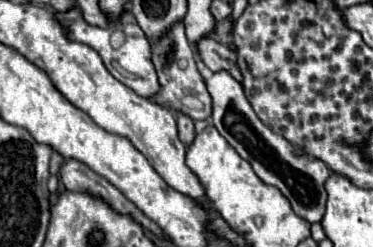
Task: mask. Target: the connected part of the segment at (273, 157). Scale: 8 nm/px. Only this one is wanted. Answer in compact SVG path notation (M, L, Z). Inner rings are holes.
M214 73L206 79L208 93L212 97L212 125L218 133L236 149L236 153L246 159L254 173L266 183L274 185L282 191L282 195L290 201L294 213L308 223L318 223L324 215L326 207L326 191L324 183L330 177L330 169L304 153L298 153L292 143L288 143L282 135L274 133L266 123L258 119L252 105L248 103L242 85L234 81L228 73Z

